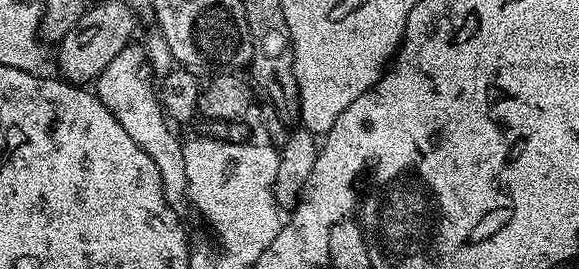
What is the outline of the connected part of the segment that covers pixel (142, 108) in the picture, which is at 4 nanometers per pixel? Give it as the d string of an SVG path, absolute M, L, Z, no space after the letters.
M132 43L124 47L101 71L93 85L93 92L96 97L101 99L107 110L119 122L129 134L129 139L137 146L141 147L150 159L157 164L162 181L162 193L165 201L173 207L175 213L186 214L190 210L190 197L187 194L188 180L185 172L185 155L182 140L171 133L168 118L163 112L160 94L151 86L151 81L143 77L143 72L149 69L146 52L137 47L138 44Z

